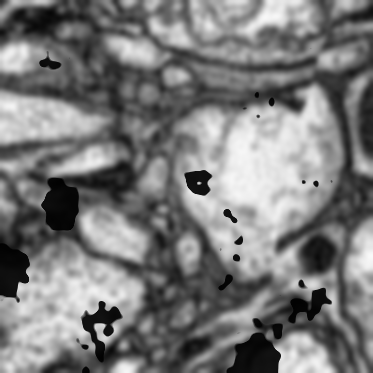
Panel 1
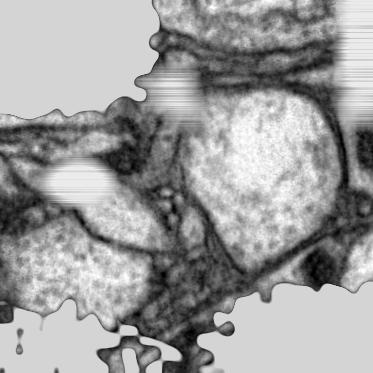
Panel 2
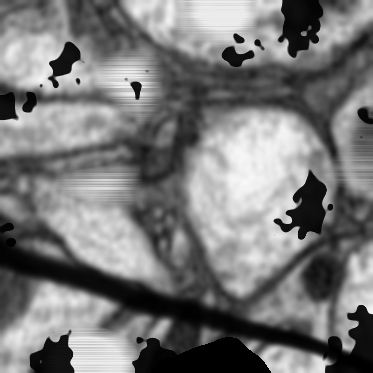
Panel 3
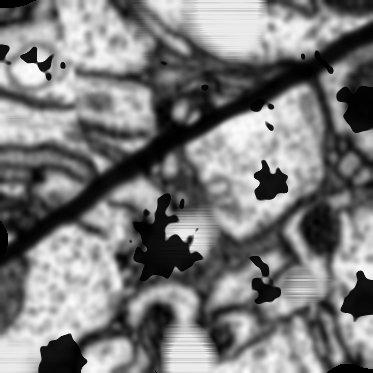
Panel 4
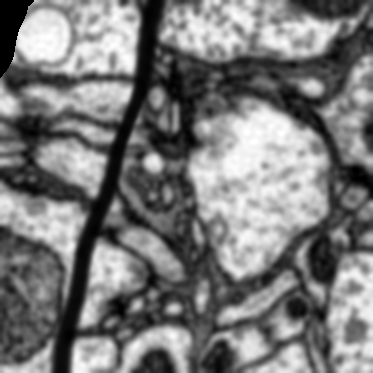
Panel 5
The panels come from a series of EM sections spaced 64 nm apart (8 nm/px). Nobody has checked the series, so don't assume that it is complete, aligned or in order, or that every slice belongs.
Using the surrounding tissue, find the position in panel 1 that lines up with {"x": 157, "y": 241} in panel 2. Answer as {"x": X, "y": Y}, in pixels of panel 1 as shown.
{"x": 153, "y": 258}

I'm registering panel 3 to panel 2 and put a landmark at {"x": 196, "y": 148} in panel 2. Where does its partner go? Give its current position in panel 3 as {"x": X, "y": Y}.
{"x": 191, "y": 161}

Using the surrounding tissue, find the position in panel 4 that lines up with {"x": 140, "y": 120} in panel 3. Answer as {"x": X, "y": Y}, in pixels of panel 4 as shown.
{"x": 150, "y": 109}

